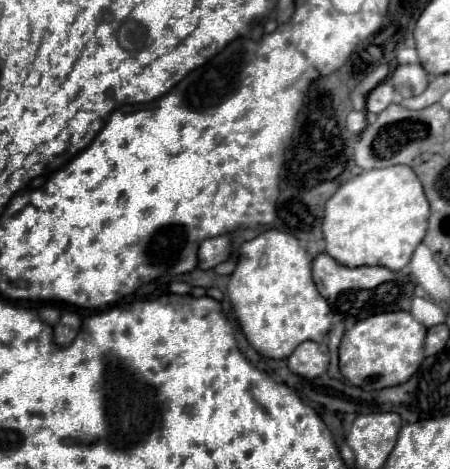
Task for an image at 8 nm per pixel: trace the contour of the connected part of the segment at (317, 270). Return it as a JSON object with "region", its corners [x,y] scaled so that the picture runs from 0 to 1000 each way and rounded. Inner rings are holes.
{"region":[[[713,539],[696,552],[696,599],[709,625],[727,638],[740,667],[780,697],[784,689],[838,667],[913,663],[913,638],[922,629],[922,603],[904,582],[882,582],[860,569],[762,569],[731,544]]]}

